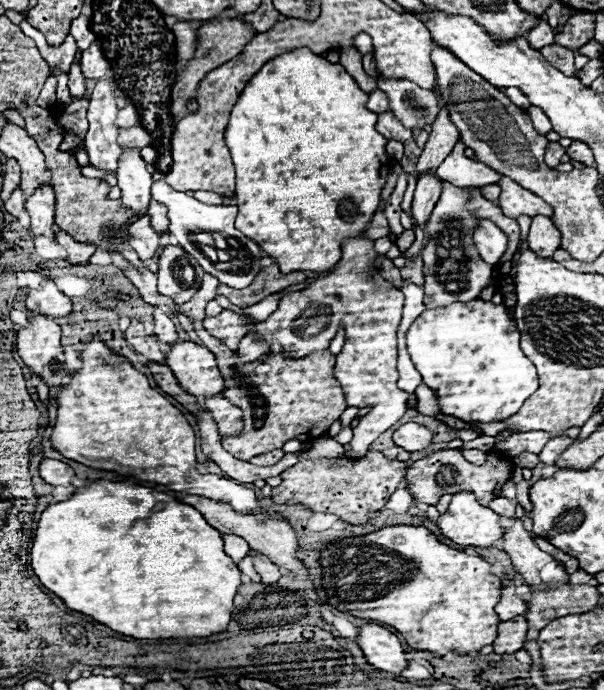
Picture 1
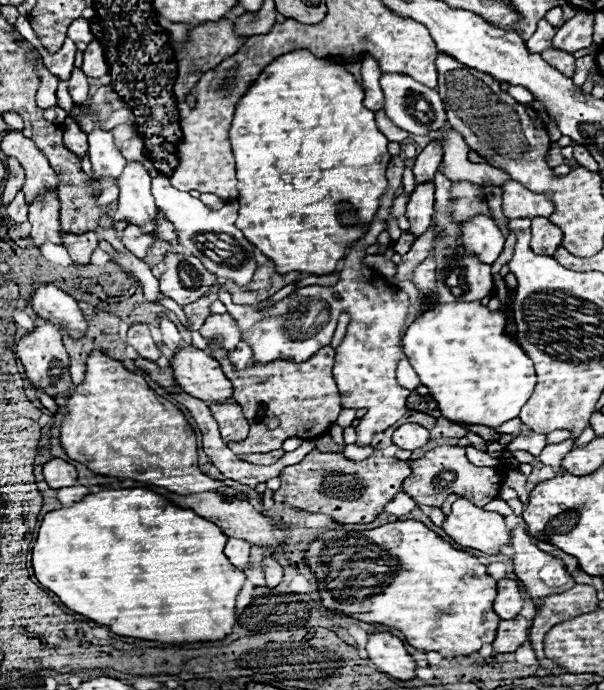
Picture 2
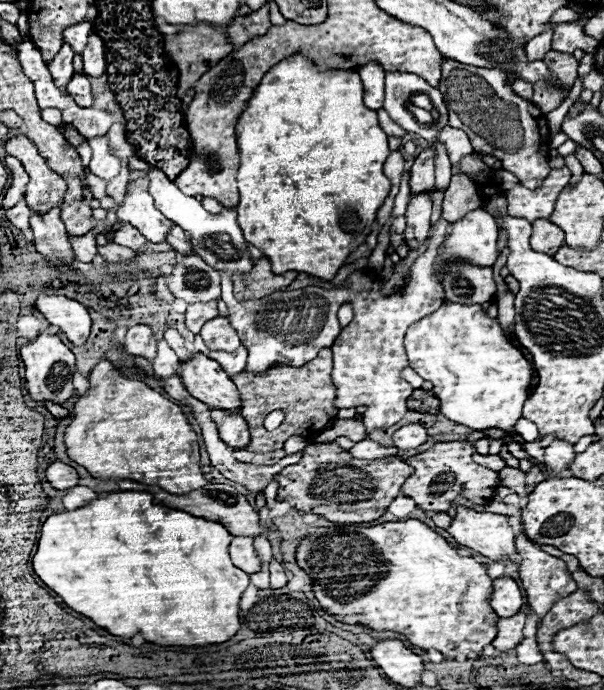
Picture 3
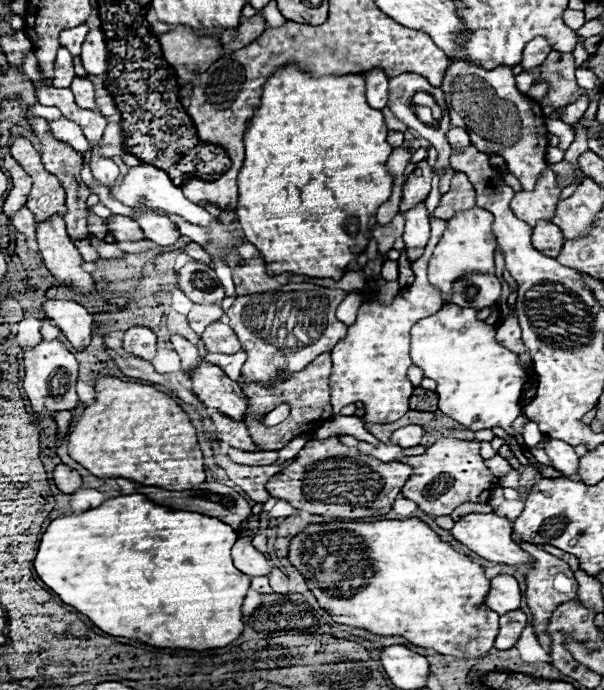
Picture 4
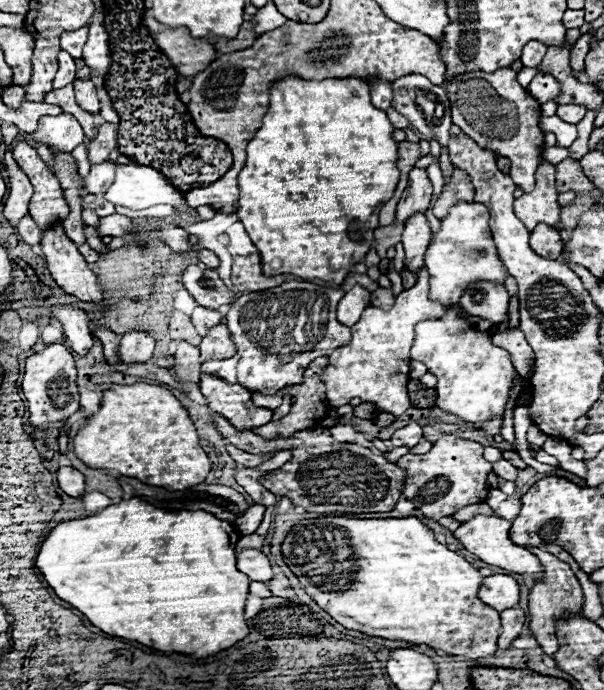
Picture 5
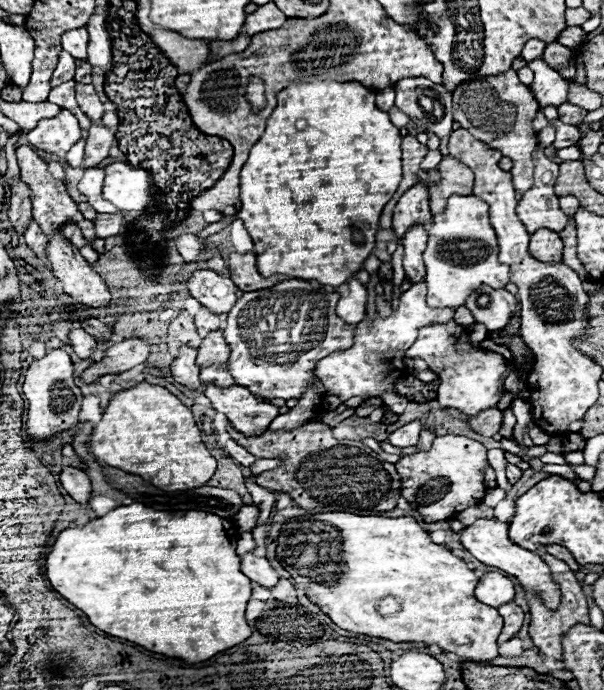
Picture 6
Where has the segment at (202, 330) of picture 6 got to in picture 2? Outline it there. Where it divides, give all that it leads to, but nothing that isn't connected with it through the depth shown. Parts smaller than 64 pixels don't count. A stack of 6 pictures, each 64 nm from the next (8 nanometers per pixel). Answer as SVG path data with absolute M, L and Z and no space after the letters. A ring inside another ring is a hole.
M216 284L214 290L212 290L208 296L204 296L202 300L196 300L196 302L184 306L186 318L188 318L188 322L190 322L190 330L200 330L200 326L202 326L204 320L206 320L206 316L212 314L212 312L210 312L210 304L218 298L218 288L220 288L220 284Z

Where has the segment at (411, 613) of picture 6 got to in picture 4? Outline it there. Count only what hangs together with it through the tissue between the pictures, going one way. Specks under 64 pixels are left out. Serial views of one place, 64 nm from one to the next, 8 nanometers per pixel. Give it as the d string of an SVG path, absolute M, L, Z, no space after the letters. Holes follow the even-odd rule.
M418 518L308 524L304 532L290 540L288 560L304 576L306 586L316 596L320 608L340 624L362 628L378 636L404 636L416 646L432 648L454 658L482 658L494 648L498 614L486 608L484 602L484 596L490 590L484 568L452 550L450 544L442 542L440 536Z

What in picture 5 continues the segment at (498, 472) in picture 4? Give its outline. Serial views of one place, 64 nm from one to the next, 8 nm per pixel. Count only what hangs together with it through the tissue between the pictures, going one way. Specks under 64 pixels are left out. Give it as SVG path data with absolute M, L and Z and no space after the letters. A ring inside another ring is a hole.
M500 458L496 464L494 464L494 468L492 468L498 476L502 476L502 478L506 478L506 480L516 480L518 478L518 468L516 466L512 466L508 460L504 460L504 458Z

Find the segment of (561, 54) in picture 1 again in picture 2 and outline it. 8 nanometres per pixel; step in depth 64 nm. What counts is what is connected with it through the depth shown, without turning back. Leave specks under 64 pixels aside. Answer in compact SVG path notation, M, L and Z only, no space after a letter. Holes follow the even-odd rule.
M548 48L546 52L542 52L542 58L552 66L552 68L558 68L566 78L572 78L574 76L574 70L576 70L576 58L568 52L562 52L562 50L554 50L554 48Z

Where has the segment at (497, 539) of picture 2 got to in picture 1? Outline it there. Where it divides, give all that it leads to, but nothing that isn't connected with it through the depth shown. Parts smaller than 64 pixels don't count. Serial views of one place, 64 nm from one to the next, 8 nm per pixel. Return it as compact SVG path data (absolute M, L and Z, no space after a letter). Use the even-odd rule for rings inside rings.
M472 492L454 494L448 512L438 520L438 526L452 542L476 548L492 548L502 540L504 532L500 526L500 514L480 506Z

